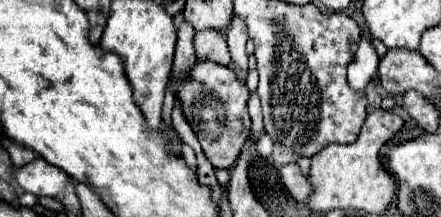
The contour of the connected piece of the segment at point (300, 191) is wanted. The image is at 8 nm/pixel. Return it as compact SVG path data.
M287 163L279 169L279 175L283 179L283 185L287 187L287 191L291 193L291 197L299 199L299 201L307 201L307 195L311 193L311 185L307 181L307 177L301 173L297 163Z

